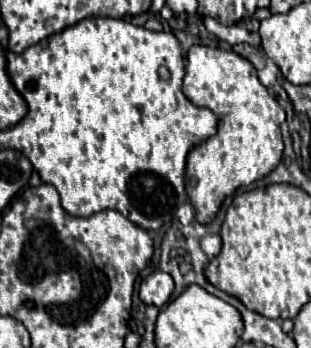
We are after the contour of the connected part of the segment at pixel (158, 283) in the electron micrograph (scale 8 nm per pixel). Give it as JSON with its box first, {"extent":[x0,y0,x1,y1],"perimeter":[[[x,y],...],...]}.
{"extent":[140,271,174,307],"perimeter":[[[154,271],[154,273],[150,273],[142,281],[142,285],[140,285],[140,299],[146,305],[162,307],[170,299],[172,291],[174,291],[172,277],[168,273],[164,273],[164,271]]]}

